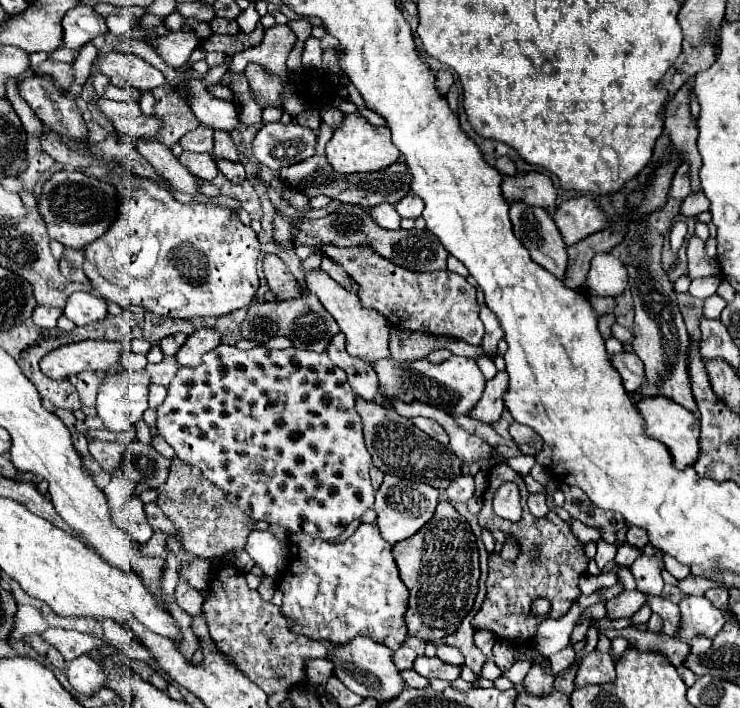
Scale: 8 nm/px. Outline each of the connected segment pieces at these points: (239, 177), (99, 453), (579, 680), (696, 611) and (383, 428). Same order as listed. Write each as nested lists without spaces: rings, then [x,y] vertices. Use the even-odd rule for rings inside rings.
[[[216,159],[216,163],[218,163],[220,173],[226,175],[232,183],[236,183],[236,185],[244,183],[246,175],[244,175],[244,167],[242,167],[242,163],[232,163],[232,161],[222,161],[222,159]]]
[[[90,441],[90,453],[92,457],[100,463],[100,467],[106,473],[114,473],[122,465],[122,455],[124,455],[124,445],[116,441]]]
[[[592,651],[586,655],[578,667],[576,679],[574,679],[574,689],[584,687],[584,685],[600,685],[600,683],[610,683],[616,679],[614,671],[614,659],[610,653],[602,651]]]
[[[684,597],[680,603],[680,629],[676,639],[692,643],[696,635],[706,635],[714,639],[724,625],[722,613],[706,597]]]
[[[356,397],[356,409],[362,417],[368,453],[372,455],[374,467],[380,471],[390,475],[400,471],[402,477],[418,483],[428,483],[436,489],[446,489],[458,475],[462,475],[462,461],[446,445],[430,439],[424,431],[418,431],[410,419],[398,415],[394,409],[388,409],[376,401],[366,401],[362,397]]]

